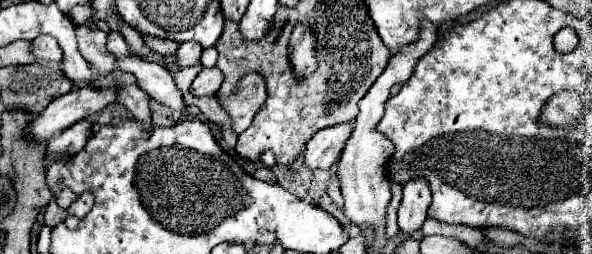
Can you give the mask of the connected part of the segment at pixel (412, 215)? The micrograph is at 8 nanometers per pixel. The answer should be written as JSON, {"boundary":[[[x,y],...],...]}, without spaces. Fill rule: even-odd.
{"boundary":[[[416,178],[404,186],[404,196],[398,206],[398,228],[406,236],[420,230],[426,220],[426,210],[432,202],[430,186],[426,180]]]}

